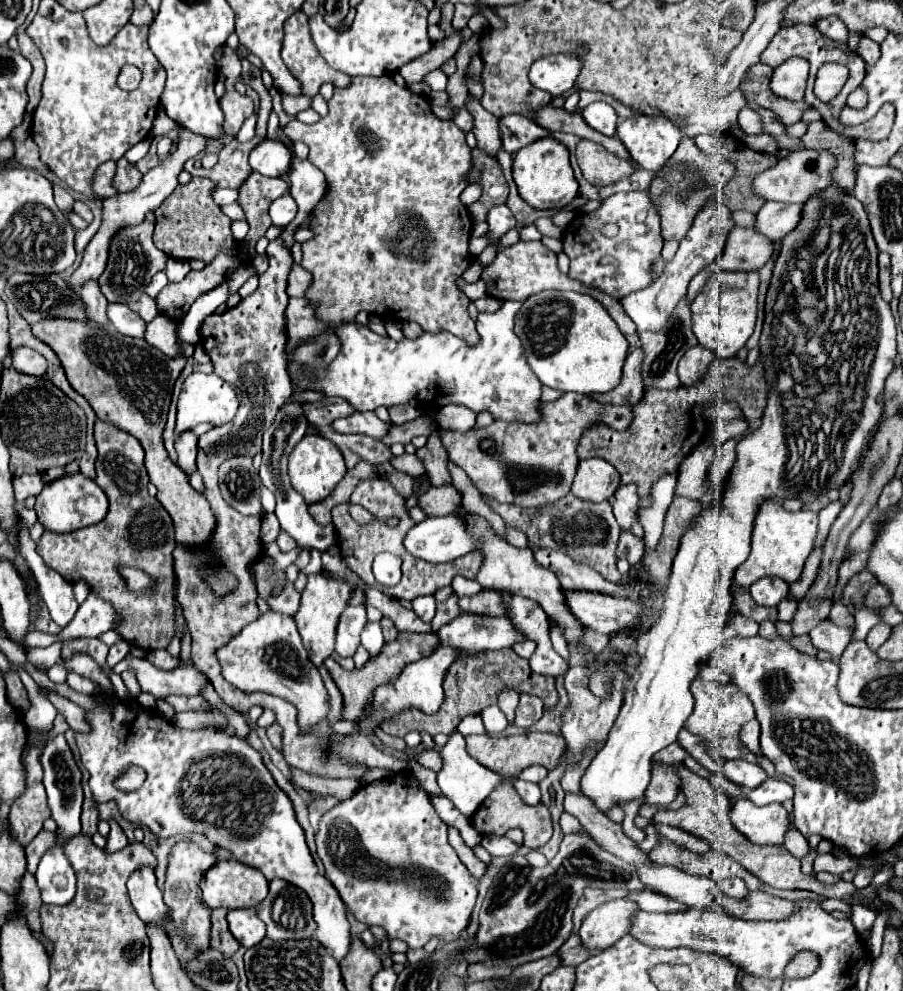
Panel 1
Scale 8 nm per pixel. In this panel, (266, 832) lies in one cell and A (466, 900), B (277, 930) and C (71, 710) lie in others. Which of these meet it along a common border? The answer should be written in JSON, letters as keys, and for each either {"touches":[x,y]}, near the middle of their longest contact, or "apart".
{"A":{"touches":[337,892]},"B":{"touches":[305,893]},"C":{"touches":[89,725]}}

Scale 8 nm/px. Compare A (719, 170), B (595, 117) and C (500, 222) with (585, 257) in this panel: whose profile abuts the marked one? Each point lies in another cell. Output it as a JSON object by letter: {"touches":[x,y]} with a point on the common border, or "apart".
{"A":{"touches":[656,214]},"B":"apart","C":"apart"}

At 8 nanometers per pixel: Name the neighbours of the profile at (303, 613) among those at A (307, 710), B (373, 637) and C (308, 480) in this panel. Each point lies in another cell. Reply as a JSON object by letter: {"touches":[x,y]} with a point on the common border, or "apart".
{"A":{"touches":[302,643]},"B":"apart","C":"apart"}

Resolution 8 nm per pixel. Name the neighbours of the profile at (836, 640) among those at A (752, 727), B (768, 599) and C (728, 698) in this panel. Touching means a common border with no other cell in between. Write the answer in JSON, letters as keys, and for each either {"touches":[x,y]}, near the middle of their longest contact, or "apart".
{"A":"apart","B":"apart","C":"apart"}

